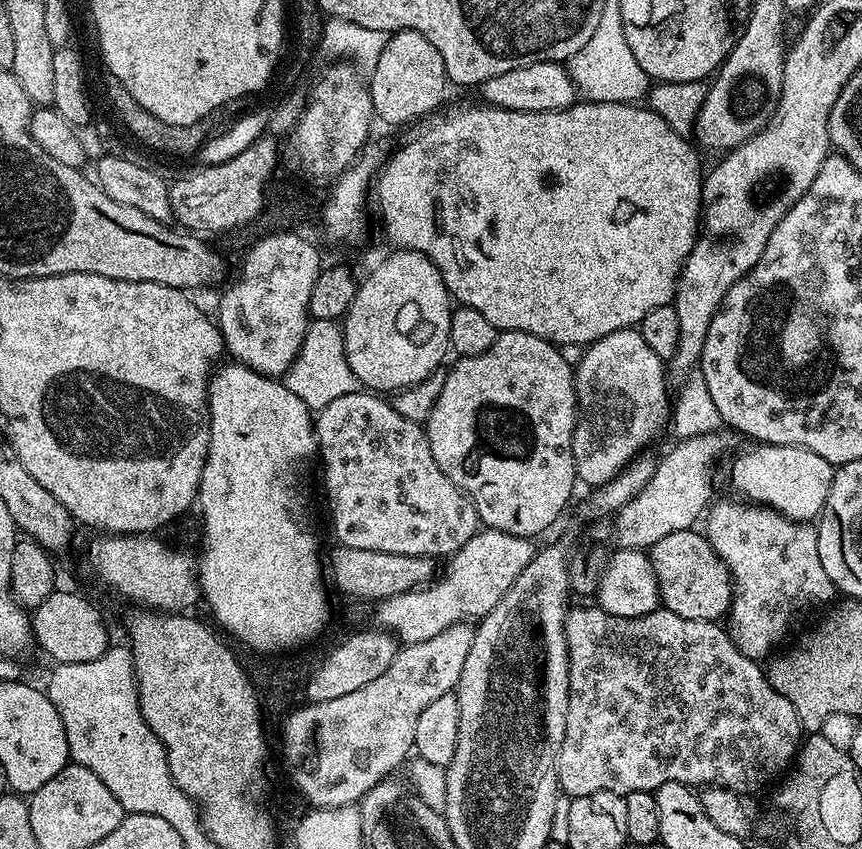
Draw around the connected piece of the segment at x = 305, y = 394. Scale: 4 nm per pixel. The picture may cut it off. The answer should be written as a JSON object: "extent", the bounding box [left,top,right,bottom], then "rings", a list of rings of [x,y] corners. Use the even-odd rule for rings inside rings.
{"extent":[284,319,359,412],"rings":[[[316,319],[309,323],[298,358],[285,372],[284,383],[314,412],[359,389],[359,380],[346,360],[343,327],[337,321]]]}

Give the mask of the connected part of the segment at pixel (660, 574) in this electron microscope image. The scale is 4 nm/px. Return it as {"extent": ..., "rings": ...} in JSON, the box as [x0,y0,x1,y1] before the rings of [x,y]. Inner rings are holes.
{"extent":[650,527,732,620],"rings":[[[695,527],[686,530],[674,530],[654,542],[650,549],[652,569],[658,582],[661,605],[667,611],[678,614],[682,618],[691,620],[715,620],[727,617],[728,607],[732,605],[732,576],[728,573],[727,566],[718,558],[716,551],[710,546],[707,535],[703,531],[696,532]]]}

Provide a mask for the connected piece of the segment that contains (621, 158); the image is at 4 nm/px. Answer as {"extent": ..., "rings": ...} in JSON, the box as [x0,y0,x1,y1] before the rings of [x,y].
{"extent":[374,102,704,346],"rings":[[[577,102],[571,108],[558,110],[557,112],[516,112],[513,108],[479,107],[460,108],[457,112],[452,112],[449,116],[444,116],[441,120],[434,121],[429,128],[418,129],[393,156],[391,153],[387,157],[386,163],[381,167],[374,181],[374,196],[376,192],[376,208],[380,211],[381,218],[384,219],[384,232],[388,235],[389,242],[392,243],[391,247],[396,250],[409,248],[415,252],[420,252],[426,258],[430,258],[430,262],[434,262],[434,266],[438,266],[438,274],[442,274],[442,282],[448,288],[449,297],[457,305],[478,310],[478,314],[483,314],[496,329],[505,332],[534,334],[538,338],[548,340],[557,346],[566,342],[578,342],[585,346],[593,344],[595,340],[602,338],[606,334],[614,334],[614,330],[622,330],[623,328],[639,325],[640,320],[646,318],[646,314],[650,314],[650,310],[654,310],[658,306],[672,304],[676,295],[676,281],[680,279],[680,271],[684,269],[686,258],[690,254],[690,250],[696,245],[702,227],[701,196],[703,194],[704,176],[702,175],[702,170],[700,172],[699,154],[701,155],[701,153],[691,143],[688,145],[689,141],[685,137],[680,136],[674,130],[670,130],[670,126],[666,126],[666,122],[662,122],[662,118],[658,118],[658,114],[654,114],[651,108],[637,106],[635,103],[594,104],[591,102]]]}

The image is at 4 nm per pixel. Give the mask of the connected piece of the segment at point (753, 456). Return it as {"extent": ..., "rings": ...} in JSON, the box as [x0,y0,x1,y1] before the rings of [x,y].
{"extent":[732,443,834,522],"rings":[[[753,443],[732,460],[732,484],[745,501],[763,504],[791,520],[812,522],[824,510],[834,466],[814,450],[793,444]]]}

